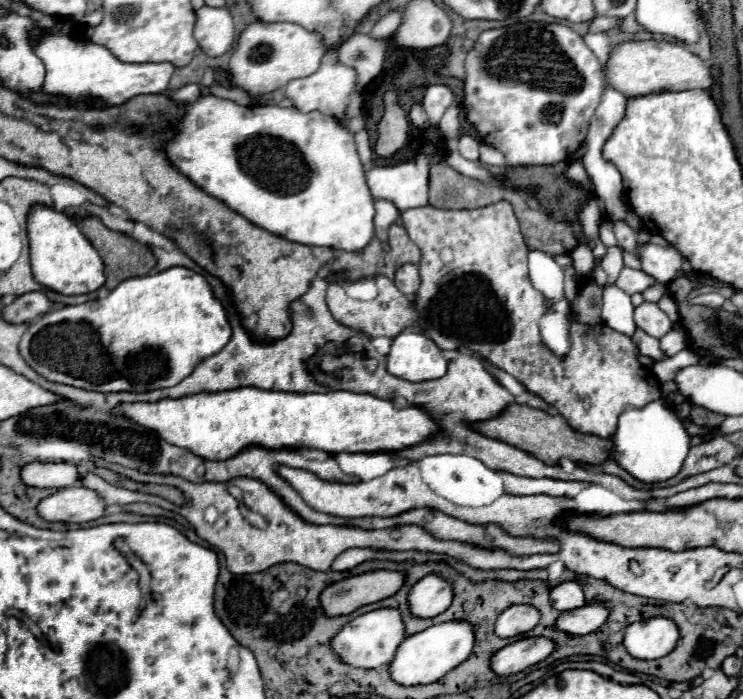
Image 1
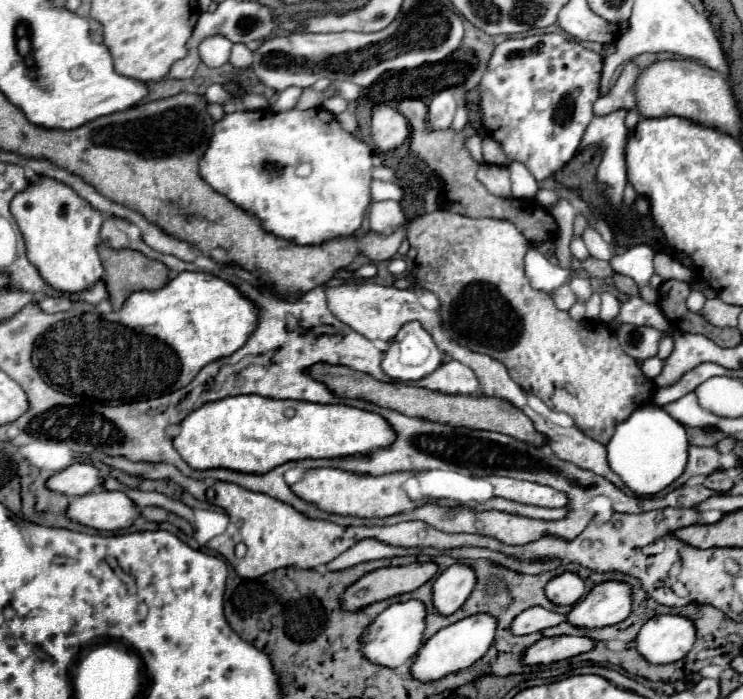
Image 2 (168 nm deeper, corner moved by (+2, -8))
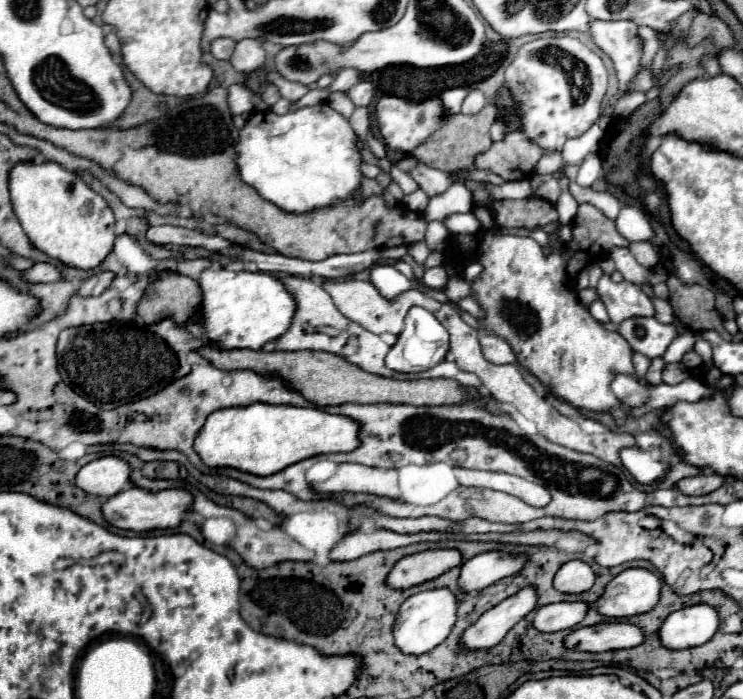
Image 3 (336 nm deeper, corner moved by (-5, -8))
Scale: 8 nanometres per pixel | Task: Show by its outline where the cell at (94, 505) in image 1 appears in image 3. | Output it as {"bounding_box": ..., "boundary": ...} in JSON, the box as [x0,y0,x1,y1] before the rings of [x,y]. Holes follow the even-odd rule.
{"bounding_box":[101,486,193,532],"boundary":[[[129,486],[115,496],[107,498],[101,506],[101,514],[107,524],[121,528],[121,530],[133,530],[133,532],[149,532],[157,528],[173,528],[181,522],[181,514],[191,506],[193,498],[185,490],[161,490],[161,492],[147,492],[137,486]]]}

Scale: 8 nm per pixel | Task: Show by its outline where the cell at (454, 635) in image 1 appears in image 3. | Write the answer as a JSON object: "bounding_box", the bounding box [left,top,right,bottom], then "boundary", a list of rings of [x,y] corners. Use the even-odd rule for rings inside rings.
{"bounding_box":[461,586,537,650],"boundary":[[[533,586],[519,590],[517,594],[509,596],[495,608],[487,610],[465,634],[461,634],[461,648],[463,650],[489,650],[505,638],[505,634],[537,604],[537,592]]]}

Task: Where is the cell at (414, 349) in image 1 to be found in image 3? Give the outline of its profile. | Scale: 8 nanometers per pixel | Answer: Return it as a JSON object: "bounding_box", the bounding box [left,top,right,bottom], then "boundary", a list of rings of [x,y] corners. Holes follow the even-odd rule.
{"bounding_box":[385,308,449,374],"boundary":[[[411,308],[405,316],[405,328],[399,334],[397,344],[389,350],[387,358],[385,358],[385,366],[395,370],[395,372],[403,372],[403,374],[417,374],[417,372],[425,372],[433,366],[437,366],[439,362],[445,360],[445,354],[449,350],[449,334],[447,330],[439,324],[439,320],[425,308]]]}

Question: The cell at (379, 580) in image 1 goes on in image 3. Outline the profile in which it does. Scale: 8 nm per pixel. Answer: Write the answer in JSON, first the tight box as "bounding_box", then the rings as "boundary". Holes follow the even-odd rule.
{"bounding_box":[387,550,461,590],"boundary":[[[427,550],[427,552],[411,554],[401,558],[393,566],[387,578],[387,586],[393,586],[395,590],[411,588],[427,580],[439,578],[441,574],[445,574],[447,570],[459,564],[461,564],[459,550]]]}

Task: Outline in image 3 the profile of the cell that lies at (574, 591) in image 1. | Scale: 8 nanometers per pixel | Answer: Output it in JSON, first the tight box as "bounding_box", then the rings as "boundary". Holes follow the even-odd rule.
{"bounding_box":[553,560,595,594],"boundary":[[[571,560],[559,568],[553,586],[563,594],[581,594],[595,584],[595,574],[589,564],[581,560]]]}

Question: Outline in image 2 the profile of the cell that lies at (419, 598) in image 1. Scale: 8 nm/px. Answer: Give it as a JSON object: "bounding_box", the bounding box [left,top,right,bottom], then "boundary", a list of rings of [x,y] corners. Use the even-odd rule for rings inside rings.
{"bounding_box":[434,564,476,614],"boundary":[[[452,564],[434,582],[434,606],[440,614],[456,612],[472,594],[476,574],[468,564]]]}

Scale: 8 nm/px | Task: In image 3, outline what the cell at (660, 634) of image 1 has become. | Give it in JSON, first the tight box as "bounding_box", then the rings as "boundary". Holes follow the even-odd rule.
{"bounding_box":[659,604,719,650],"boundary":[[[707,604],[677,610],[665,618],[659,630],[661,646],[667,650],[687,650],[703,646],[719,628],[717,612]]]}

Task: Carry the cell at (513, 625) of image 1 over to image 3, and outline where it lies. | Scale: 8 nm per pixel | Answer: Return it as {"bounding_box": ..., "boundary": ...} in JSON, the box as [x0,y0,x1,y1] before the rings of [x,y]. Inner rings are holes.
{"bounding_box":[533,602,587,632],"boundary":[[[559,602],[559,604],[547,604],[537,608],[533,628],[539,632],[557,632],[557,630],[569,630],[577,626],[585,612],[587,612],[585,602]]]}

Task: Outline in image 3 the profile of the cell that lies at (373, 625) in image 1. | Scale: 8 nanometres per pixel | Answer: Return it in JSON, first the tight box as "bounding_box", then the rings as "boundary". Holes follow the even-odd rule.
{"bounding_box":[393,588,457,654],"boundary":[[[447,588],[427,590],[427,592],[419,592],[407,598],[401,604],[397,618],[395,618],[395,626],[393,626],[397,648],[403,654],[425,654],[433,650],[437,644],[441,644],[449,636],[455,624],[455,618],[457,618],[455,612],[457,612],[457,598]]]}

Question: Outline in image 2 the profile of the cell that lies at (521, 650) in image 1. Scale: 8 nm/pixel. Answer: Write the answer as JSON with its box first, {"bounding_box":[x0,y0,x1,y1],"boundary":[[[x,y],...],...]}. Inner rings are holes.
{"bounding_box":[524,636,596,664],"boundary":[[[554,636],[554,638],[542,638],[530,650],[524,654],[526,664],[552,664],[564,658],[578,656],[582,652],[590,652],[596,646],[596,642],[588,636]]]}

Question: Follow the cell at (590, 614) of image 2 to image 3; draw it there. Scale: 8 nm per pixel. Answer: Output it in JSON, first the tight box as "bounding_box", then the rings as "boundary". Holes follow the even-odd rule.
{"bounding_box":[597,568,661,618],"boundary":[[[643,568],[617,574],[597,600],[597,612],[609,618],[629,618],[649,612],[659,600],[661,580]]]}

